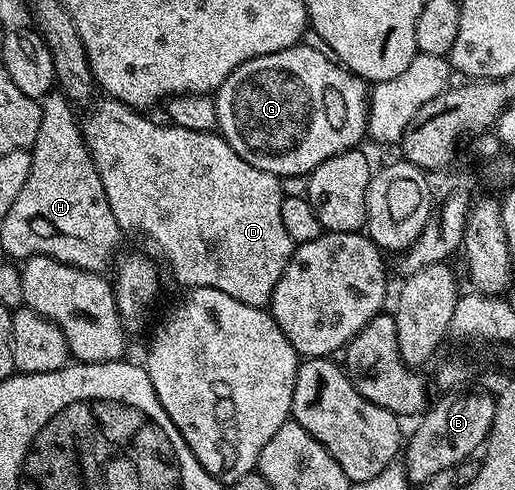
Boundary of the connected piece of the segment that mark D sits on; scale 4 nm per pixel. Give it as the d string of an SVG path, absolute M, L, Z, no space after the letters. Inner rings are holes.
M112 100L98 101L97 110L93 110L89 115L84 115L81 122L81 134L85 137L87 148L95 160L95 168L99 172L99 180L103 180L103 188L107 192L107 204L111 204L111 212L115 220L121 225L122 231L134 230L137 234L142 234L151 245L157 249L158 259L166 258L169 261L169 270L173 273L173 278L177 282L182 282L185 288L194 286L210 286L219 292L227 292L227 296L235 296L243 304L252 306L268 307L269 297L273 295L275 284L279 284L279 276L285 274L285 269L289 263L289 257L293 255L295 243L291 236L287 236L287 228L283 228L283 219L279 208L283 197L283 182L277 175L271 172L263 172L255 168L255 164L247 164L235 148L231 148L228 142L217 132L191 132L191 128L179 128L172 124L160 126L157 122L152 122L142 111L134 110L133 107L114 102Z

